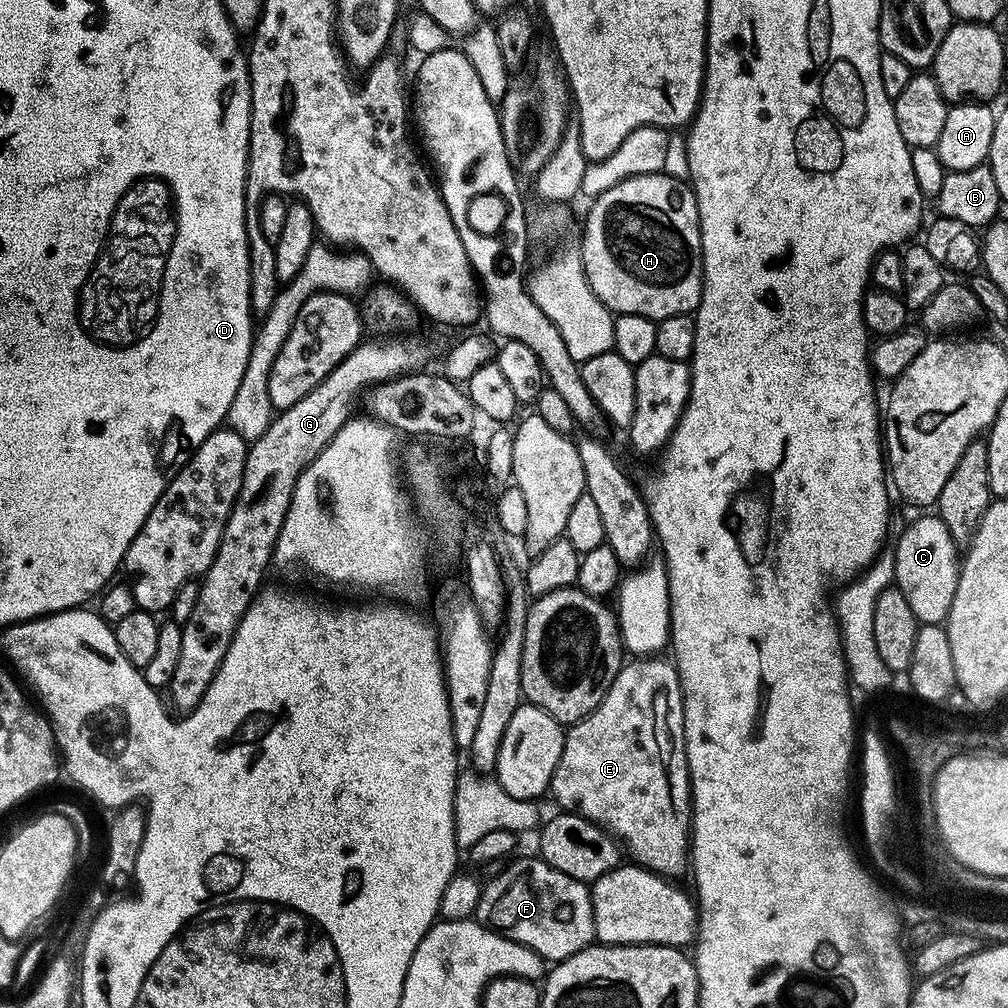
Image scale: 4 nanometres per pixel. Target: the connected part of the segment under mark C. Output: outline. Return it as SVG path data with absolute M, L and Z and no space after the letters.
M920 514L913 524L904 528L904 533L896 540L896 580L895 587L906 598L910 610L920 624L943 625L948 619L948 611L956 593L952 580L952 568L958 563L958 544L935 514Z

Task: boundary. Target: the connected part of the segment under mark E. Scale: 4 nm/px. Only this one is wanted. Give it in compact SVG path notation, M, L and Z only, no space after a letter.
M632 658L632 661L613 678L612 684L607 685L602 702L589 716L583 716L578 723L571 725L564 733L564 749L562 758L552 775L550 796L560 803L559 807L565 812L575 812L577 816L585 816L587 820L593 820L598 827L612 833L617 841L626 849L633 861L641 868L656 873L665 878L676 878L680 871L687 869L690 864L690 825L692 823L692 797L684 794L672 801L672 784L668 781L668 767L672 764L672 732L668 729L668 712L672 716L679 717L684 711L684 701L680 691L680 676L676 672L676 665L671 659L656 660L660 658Z

